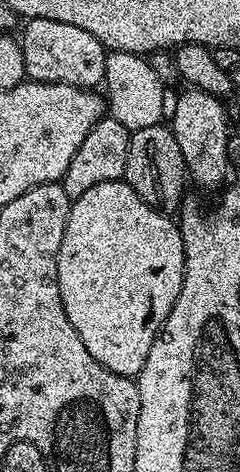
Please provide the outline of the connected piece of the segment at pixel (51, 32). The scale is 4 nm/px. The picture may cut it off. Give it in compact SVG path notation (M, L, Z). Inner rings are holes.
M49 18L28 19L23 28L21 45L24 52L24 70L33 80L40 80L46 84L71 84L75 88L95 90L104 83L107 74L108 49L104 48L93 34L81 30L81 26L69 26L69 22L53 22Z

